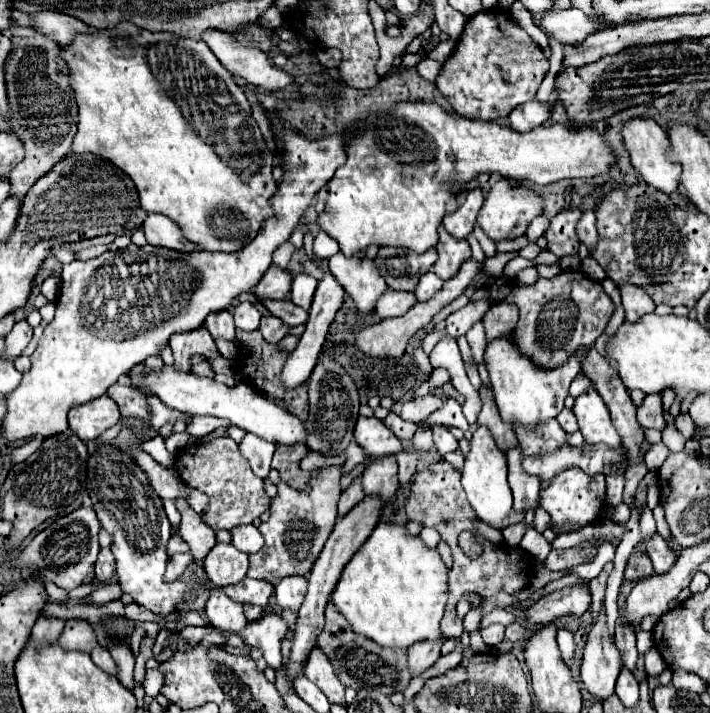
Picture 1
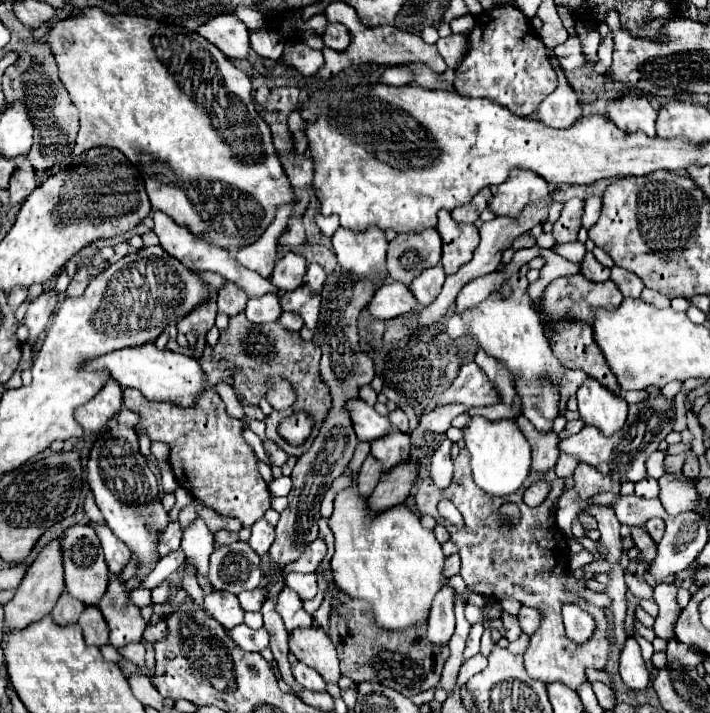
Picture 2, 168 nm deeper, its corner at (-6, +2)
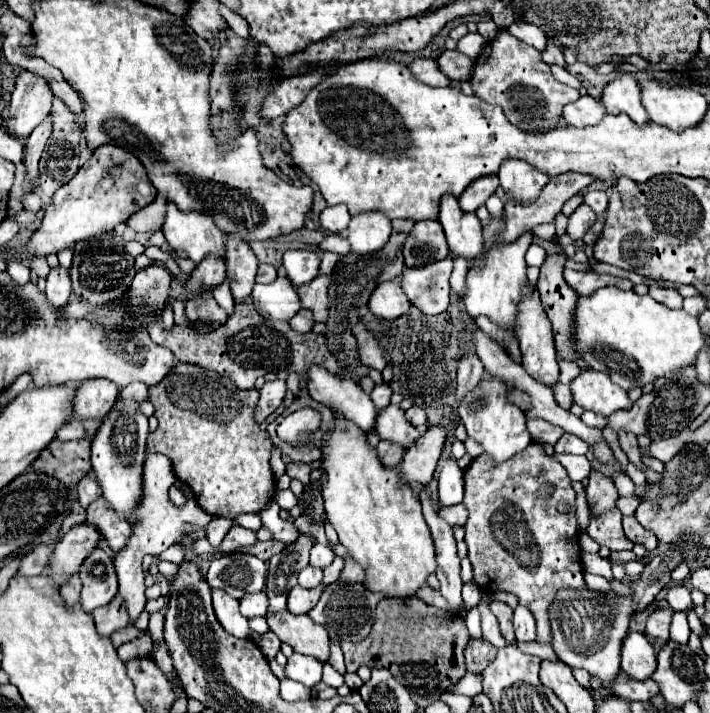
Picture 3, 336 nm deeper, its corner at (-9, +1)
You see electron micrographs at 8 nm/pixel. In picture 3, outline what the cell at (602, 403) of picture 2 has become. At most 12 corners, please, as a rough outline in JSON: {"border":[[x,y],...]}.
{"border":[[591,368],[571,382],[575,404],[603,416],[633,406]]}

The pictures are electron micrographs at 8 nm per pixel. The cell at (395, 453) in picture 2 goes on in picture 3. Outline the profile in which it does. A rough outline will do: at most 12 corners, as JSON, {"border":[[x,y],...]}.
{"border":[[399,404],[377,410],[381,440],[409,448],[419,438]]}

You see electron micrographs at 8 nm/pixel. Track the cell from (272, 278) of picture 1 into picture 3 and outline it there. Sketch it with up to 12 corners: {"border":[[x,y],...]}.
{"border":[[287,250],[283,268],[295,286],[319,274],[319,254]]}

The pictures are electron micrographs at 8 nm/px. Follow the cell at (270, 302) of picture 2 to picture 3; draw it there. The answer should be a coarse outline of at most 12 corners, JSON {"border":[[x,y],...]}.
{"border":[[283,274],[251,296],[263,318],[291,320],[301,310]]}

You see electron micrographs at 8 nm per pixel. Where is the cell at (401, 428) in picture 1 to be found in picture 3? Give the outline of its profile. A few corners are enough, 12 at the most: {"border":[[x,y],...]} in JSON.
{"border":[[421,406],[407,410],[407,420],[417,428],[427,426],[427,412]]}

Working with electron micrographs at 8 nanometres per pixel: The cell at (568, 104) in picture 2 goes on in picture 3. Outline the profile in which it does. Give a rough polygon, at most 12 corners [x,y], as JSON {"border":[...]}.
{"border":[[583,96],[563,108],[563,120],[579,128],[599,124],[603,102]]}

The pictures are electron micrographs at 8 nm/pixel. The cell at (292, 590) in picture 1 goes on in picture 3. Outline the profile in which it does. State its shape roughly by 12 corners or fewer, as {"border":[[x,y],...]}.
{"border":[[305,566],[299,572],[299,586],[315,588],[323,580],[321,568]]}

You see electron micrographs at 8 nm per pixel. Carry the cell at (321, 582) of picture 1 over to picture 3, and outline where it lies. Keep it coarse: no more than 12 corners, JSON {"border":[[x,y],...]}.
{"border":[[429,426],[405,452],[401,480],[429,484],[447,440]]}

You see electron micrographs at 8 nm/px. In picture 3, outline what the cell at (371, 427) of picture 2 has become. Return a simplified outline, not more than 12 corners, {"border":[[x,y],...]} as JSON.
{"border":[[307,370],[313,400],[341,410],[369,432],[375,404],[351,378]]}

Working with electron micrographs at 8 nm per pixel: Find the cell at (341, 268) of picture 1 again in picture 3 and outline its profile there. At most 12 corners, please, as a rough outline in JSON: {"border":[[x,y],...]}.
{"border":[[361,212],[351,218],[351,250],[381,250],[391,234],[383,212]]}

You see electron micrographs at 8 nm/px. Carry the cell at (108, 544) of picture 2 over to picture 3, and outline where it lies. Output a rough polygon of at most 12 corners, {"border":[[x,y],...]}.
{"border":[[105,498],[87,508],[87,522],[99,526],[113,552],[131,536],[131,524]]}

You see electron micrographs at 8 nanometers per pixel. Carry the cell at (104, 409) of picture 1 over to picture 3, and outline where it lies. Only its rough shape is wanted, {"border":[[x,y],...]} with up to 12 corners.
{"border":[[83,380],[75,414],[103,420],[119,390],[111,380]]}

